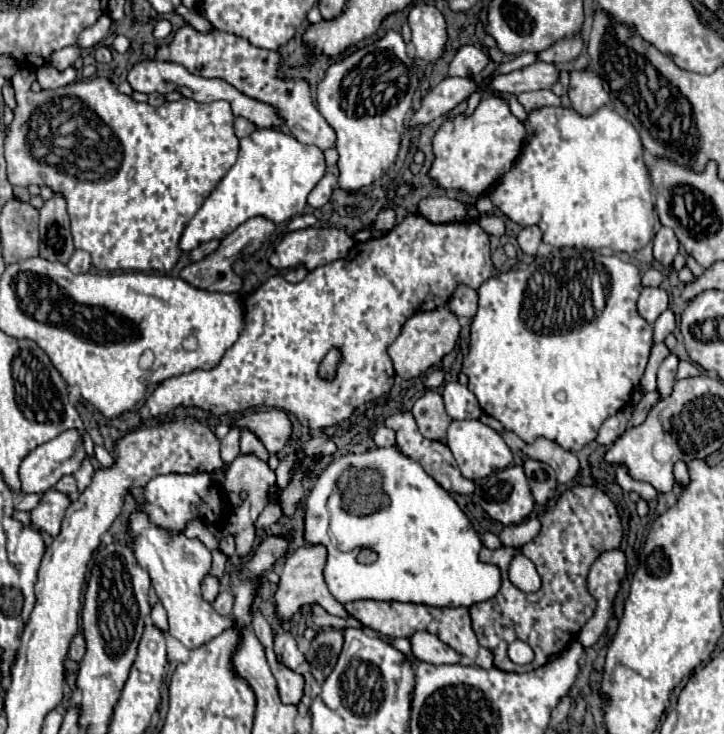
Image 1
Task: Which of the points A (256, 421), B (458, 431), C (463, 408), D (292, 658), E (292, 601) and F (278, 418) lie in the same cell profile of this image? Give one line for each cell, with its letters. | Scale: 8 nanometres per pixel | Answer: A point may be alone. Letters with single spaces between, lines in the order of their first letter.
A F
B
C
D
E

